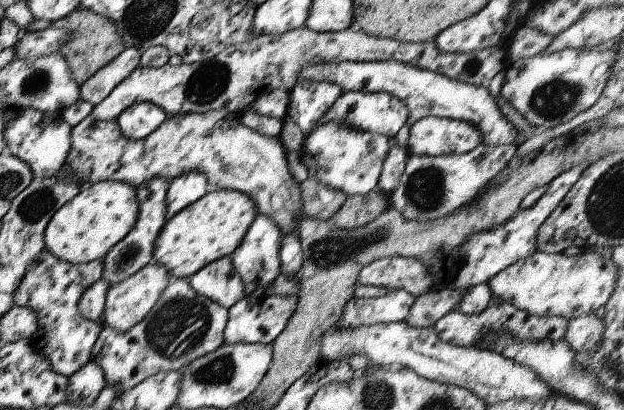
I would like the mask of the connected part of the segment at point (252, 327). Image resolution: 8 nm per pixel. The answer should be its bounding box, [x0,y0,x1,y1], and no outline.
[223,294,297,344]

